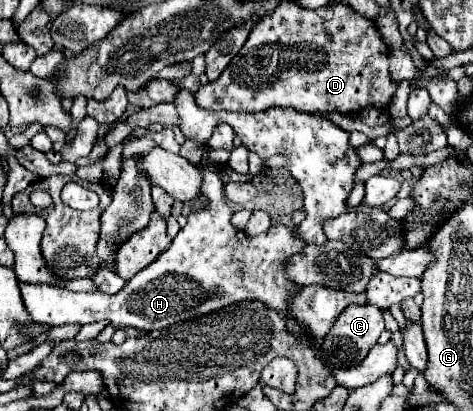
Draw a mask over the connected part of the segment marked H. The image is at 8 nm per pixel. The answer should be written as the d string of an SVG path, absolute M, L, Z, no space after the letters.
M198 164L202 170L202 188L200 196L208 202L206 208L192 210L188 214L186 226L176 234L170 248L164 250L150 266L140 270L126 286L108 296L100 292L70 292L60 290L58 286L24 286L20 284L20 292L24 298L24 306L32 314L32 320L42 326L62 326L62 324L92 324L100 320L108 320L116 328L136 328L140 332L152 332L158 328L166 328L178 322L186 322L192 318L200 318L204 314L228 308L232 304L244 300L260 300L266 308L276 310L292 336L300 338L316 350L316 356L326 366L328 374L336 378L336 382L348 390L360 388L364 384L372 384L380 374L394 372L396 368L396 348L392 342L376 344L368 356L356 366L336 366L330 362L322 344L308 332L300 328L300 322L294 318L290 310L290 300L296 296L302 286L292 282L286 276L288 260L304 250L306 242L298 238L296 226L274 224L268 232L258 236L248 236L246 232L232 226L232 208L224 200L224 184L216 172L208 166Z

